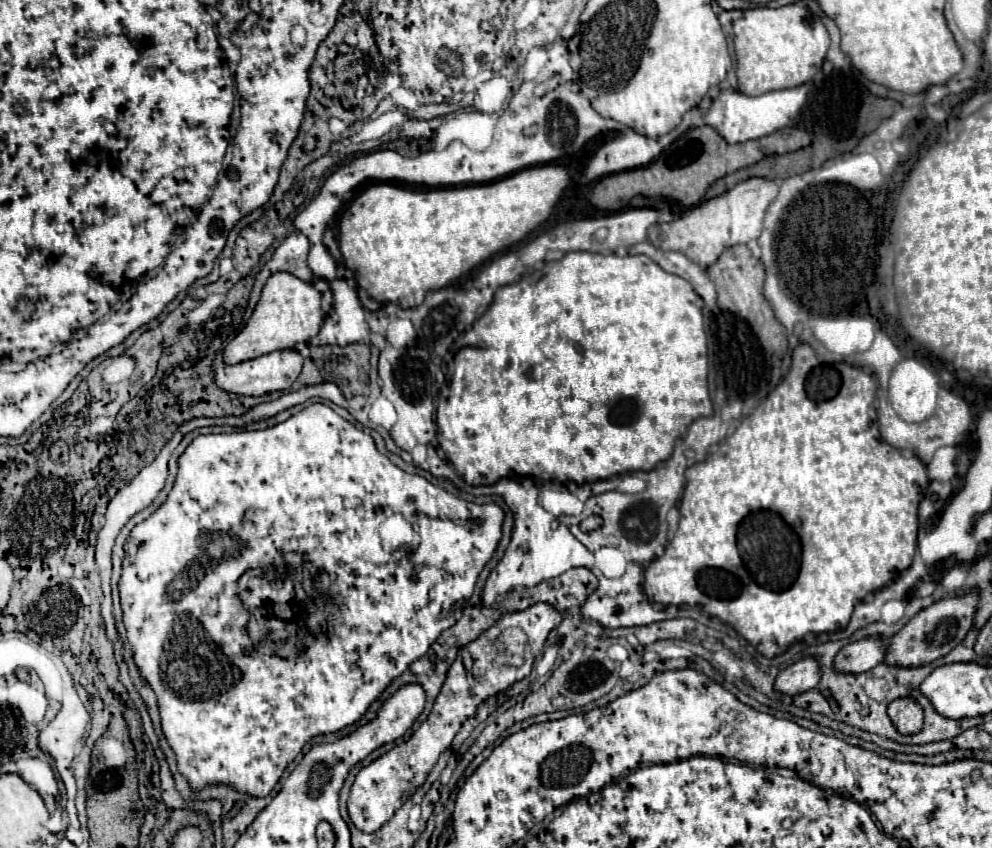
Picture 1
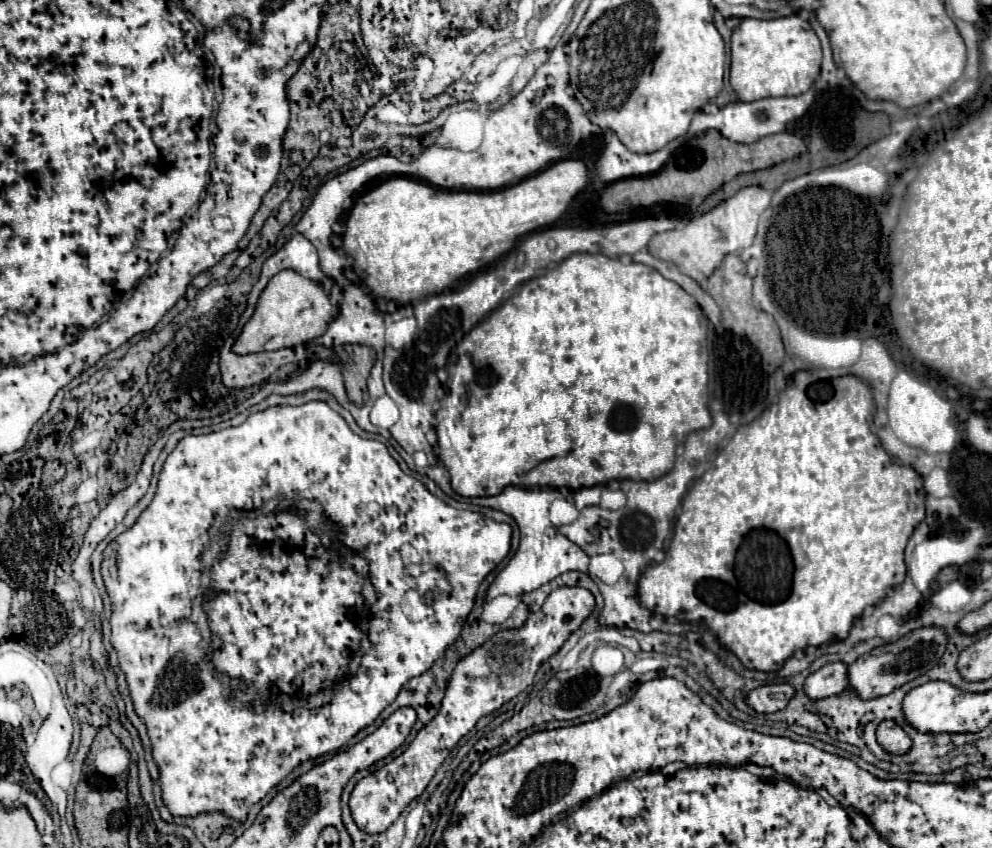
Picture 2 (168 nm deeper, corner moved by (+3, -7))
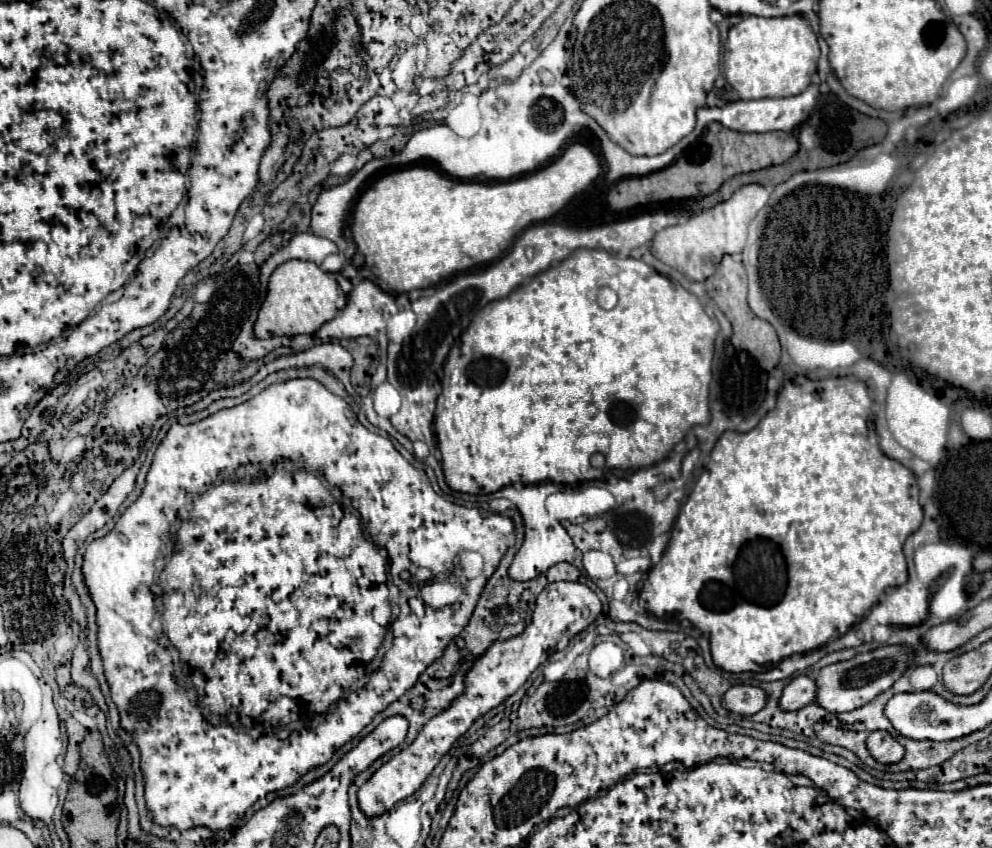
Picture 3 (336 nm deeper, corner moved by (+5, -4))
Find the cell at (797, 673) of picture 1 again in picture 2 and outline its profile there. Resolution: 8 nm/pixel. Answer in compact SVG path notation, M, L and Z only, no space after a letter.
M777 683L777 685L763 685L747 693L745 703L753 707L757 713L773 713L785 709L787 701L791 699L793 687L787 683Z

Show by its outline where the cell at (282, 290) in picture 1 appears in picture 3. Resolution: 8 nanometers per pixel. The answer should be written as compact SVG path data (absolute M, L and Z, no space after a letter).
M289 260L281 264L269 278L267 296L265 302L261 304L257 322L253 326L253 334L257 334L257 338L313 334L337 314L335 308L337 296L339 296L339 286L333 274L323 272L313 262Z

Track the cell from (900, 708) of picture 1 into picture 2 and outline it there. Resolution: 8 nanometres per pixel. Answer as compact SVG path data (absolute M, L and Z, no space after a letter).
M883 721L877 727L877 743L891 755L903 755L911 747L911 739L895 721Z

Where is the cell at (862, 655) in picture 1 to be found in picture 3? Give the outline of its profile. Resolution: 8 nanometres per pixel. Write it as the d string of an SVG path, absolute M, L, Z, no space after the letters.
M797 676L793 678L781 696L781 708L785 710L799 710L811 702L815 702L817 698L817 682L813 676Z

